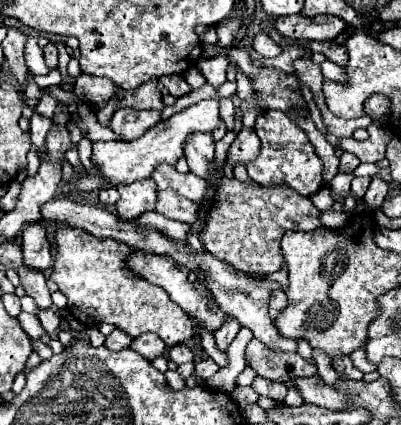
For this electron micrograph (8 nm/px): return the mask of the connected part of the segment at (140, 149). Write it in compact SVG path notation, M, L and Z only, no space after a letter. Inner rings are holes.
M202 100L178 114L174 114L172 118L168 118L166 122L156 124L154 128L150 128L144 136L130 140L130 142L94 142L94 150L92 150L92 162L98 170L98 174L104 178L94 178L88 172L82 172L76 184L66 184L62 188L62 192L68 196L70 192L78 192L78 194L86 194L86 192L94 192L94 190L102 190L102 188L118 188L122 184L132 184L136 180L148 178L152 174L152 168L156 168L156 164L166 162L166 164L176 164L176 160L184 154L184 140L190 132L212 132L214 128L220 126L220 112L218 112L218 100Z

